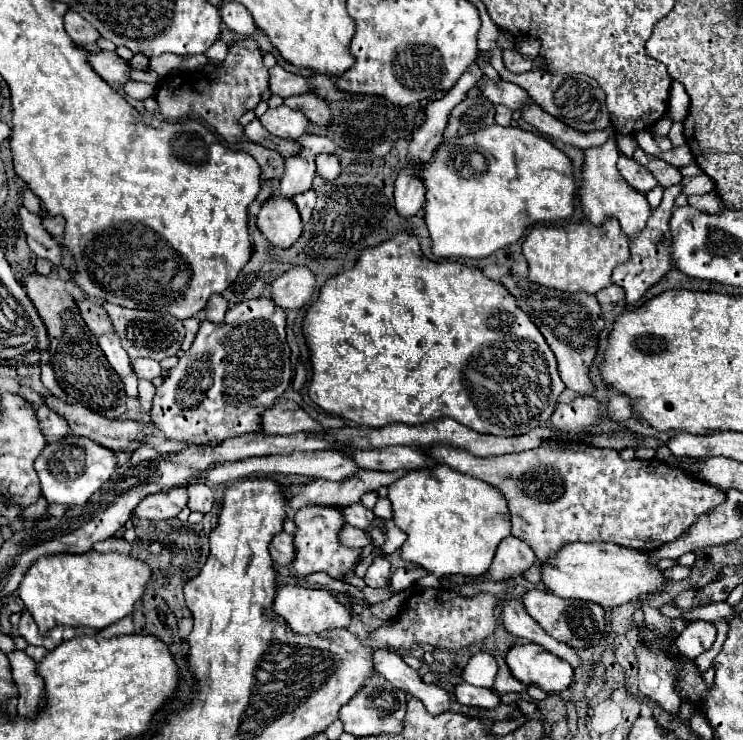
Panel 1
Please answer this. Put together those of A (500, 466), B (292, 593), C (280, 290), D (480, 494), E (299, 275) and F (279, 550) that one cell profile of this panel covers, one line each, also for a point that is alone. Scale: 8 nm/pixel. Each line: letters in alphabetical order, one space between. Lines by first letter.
A
B
C E
D
F

